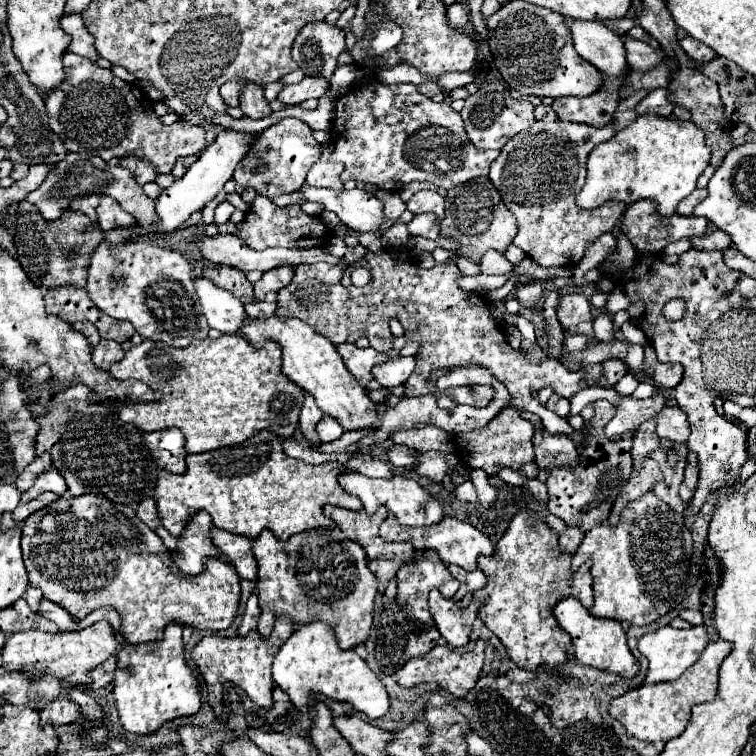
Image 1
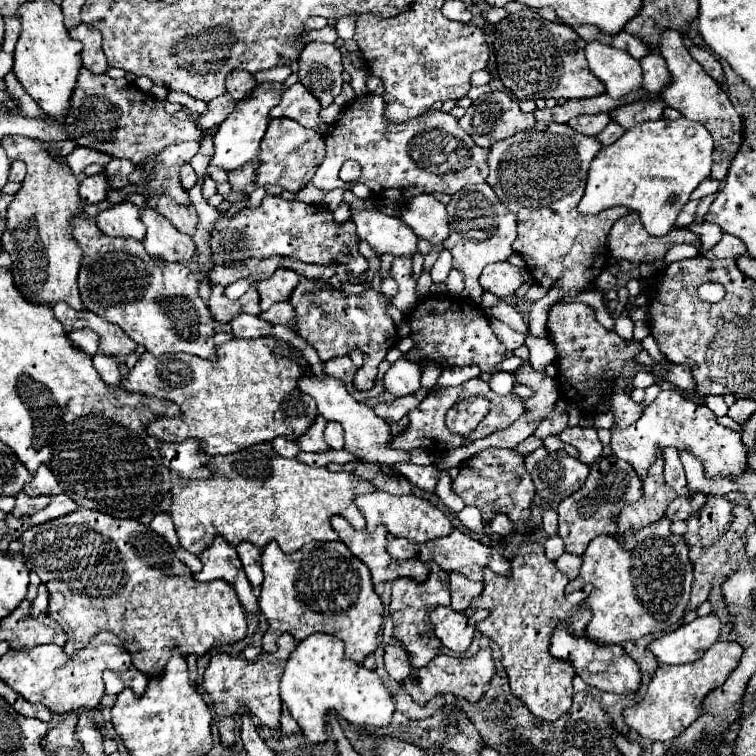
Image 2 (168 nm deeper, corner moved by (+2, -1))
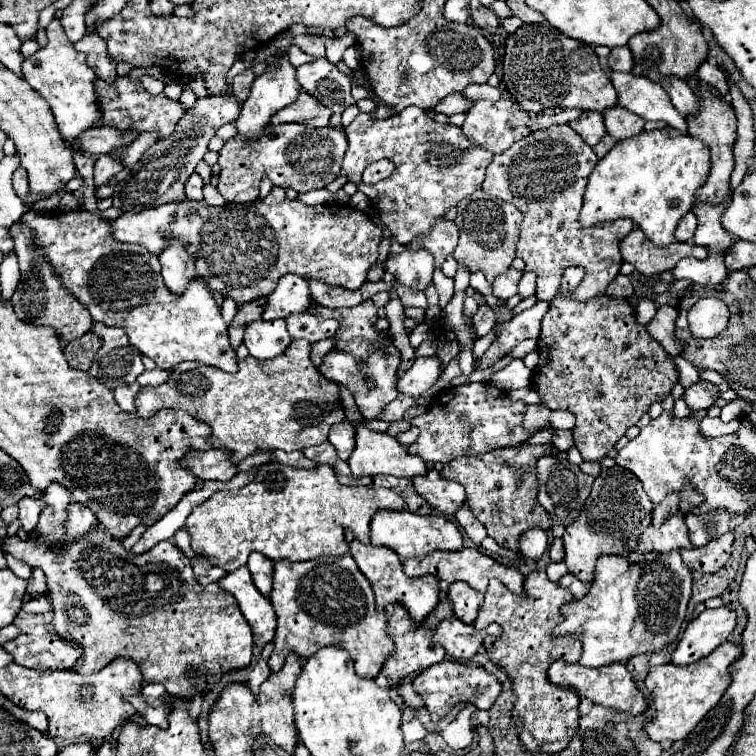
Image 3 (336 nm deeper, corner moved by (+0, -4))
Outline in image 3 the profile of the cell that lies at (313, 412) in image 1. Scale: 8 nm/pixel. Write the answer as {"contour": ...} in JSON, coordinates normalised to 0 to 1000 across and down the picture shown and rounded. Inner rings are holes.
{"contour":[[[426,585],[421,590],[402,593],[402,601],[405,601],[405,606],[410,606],[410,608],[415,608],[421,614],[437,614],[437,616],[442,616],[447,611],[444,595],[439,593],[437,585]]]}

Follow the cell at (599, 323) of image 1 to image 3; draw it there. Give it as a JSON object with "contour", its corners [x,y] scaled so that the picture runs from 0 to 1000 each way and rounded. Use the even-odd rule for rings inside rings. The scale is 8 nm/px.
{"contour":[[[820,616],[796,619],[794,630],[788,630],[780,656],[772,664],[767,683],[749,696],[746,704],[746,743],[751,757],[757,757],[770,770],[783,770],[788,738],[796,733],[820,733],[828,735],[841,725],[844,709],[860,696],[862,683],[862,661],[847,643],[847,635]]]}

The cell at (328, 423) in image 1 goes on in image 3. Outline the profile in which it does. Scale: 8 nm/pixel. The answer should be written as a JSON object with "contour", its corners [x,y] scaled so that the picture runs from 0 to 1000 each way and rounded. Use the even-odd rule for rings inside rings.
{"contour":[[[458,556],[450,558],[450,561],[442,561],[437,566],[434,585],[444,593],[450,608],[460,608],[460,603],[468,595],[468,566],[466,566],[466,561],[458,558]]]}

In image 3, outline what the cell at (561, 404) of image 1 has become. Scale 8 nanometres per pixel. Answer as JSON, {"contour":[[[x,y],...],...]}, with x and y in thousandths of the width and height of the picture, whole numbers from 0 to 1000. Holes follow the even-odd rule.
{"contour":[[[733,569],[733,574],[730,574],[730,587],[733,587],[738,595],[749,598],[749,595],[757,590],[757,585],[759,585],[757,569]]]}

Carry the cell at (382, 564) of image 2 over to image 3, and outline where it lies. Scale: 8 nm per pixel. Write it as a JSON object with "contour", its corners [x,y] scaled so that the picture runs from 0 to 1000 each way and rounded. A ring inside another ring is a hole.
{"contour":[[[463,698],[455,701],[458,717],[463,722],[463,733],[471,741],[474,751],[479,754],[479,759],[489,767],[492,780],[497,786],[497,804],[508,807],[508,802],[513,796],[529,796],[537,802],[537,807],[542,810],[548,823],[558,823],[579,799],[579,788],[582,788],[582,775],[579,775],[579,765],[563,759],[561,765],[540,765],[532,757],[532,743],[524,735],[521,728],[513,728],[511,722],[495,722],[495,720],[479,720],[476,714],[471,714],[471,709],[463,704]]]}

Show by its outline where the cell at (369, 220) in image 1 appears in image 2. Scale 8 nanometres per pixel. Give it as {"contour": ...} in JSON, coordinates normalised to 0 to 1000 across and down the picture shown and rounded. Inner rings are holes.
{"contour":[[[487,276],[468,282],[466,292],[474,300],[474,313],[484,319],[497,337],[516,335],[519,340],[545,343],[548,335],[553,335],[553,313],[529,287]]]}

